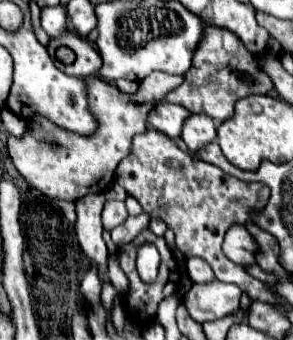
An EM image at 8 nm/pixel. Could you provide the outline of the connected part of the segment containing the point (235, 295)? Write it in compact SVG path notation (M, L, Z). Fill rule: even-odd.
M213 281L209 285L193 285L183 297L189 315L199 321L215 321L239 311L241 291L231 283Z

